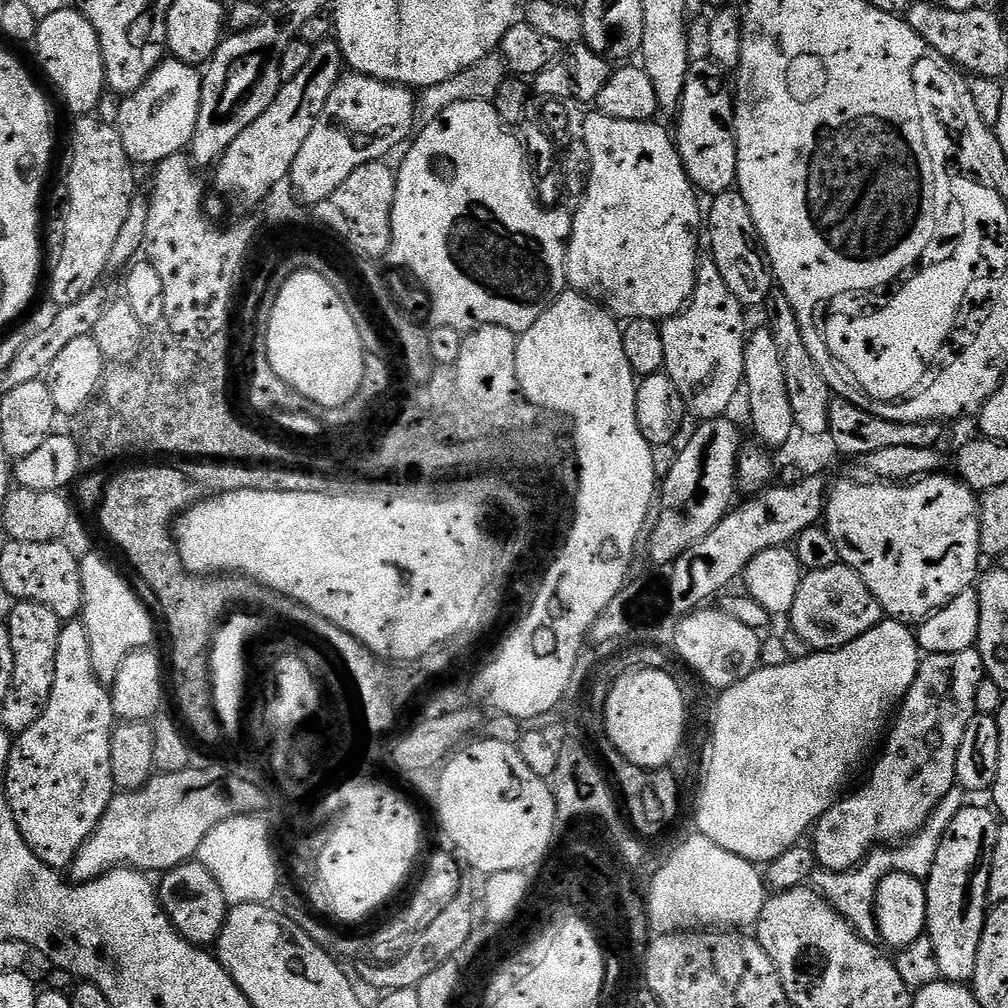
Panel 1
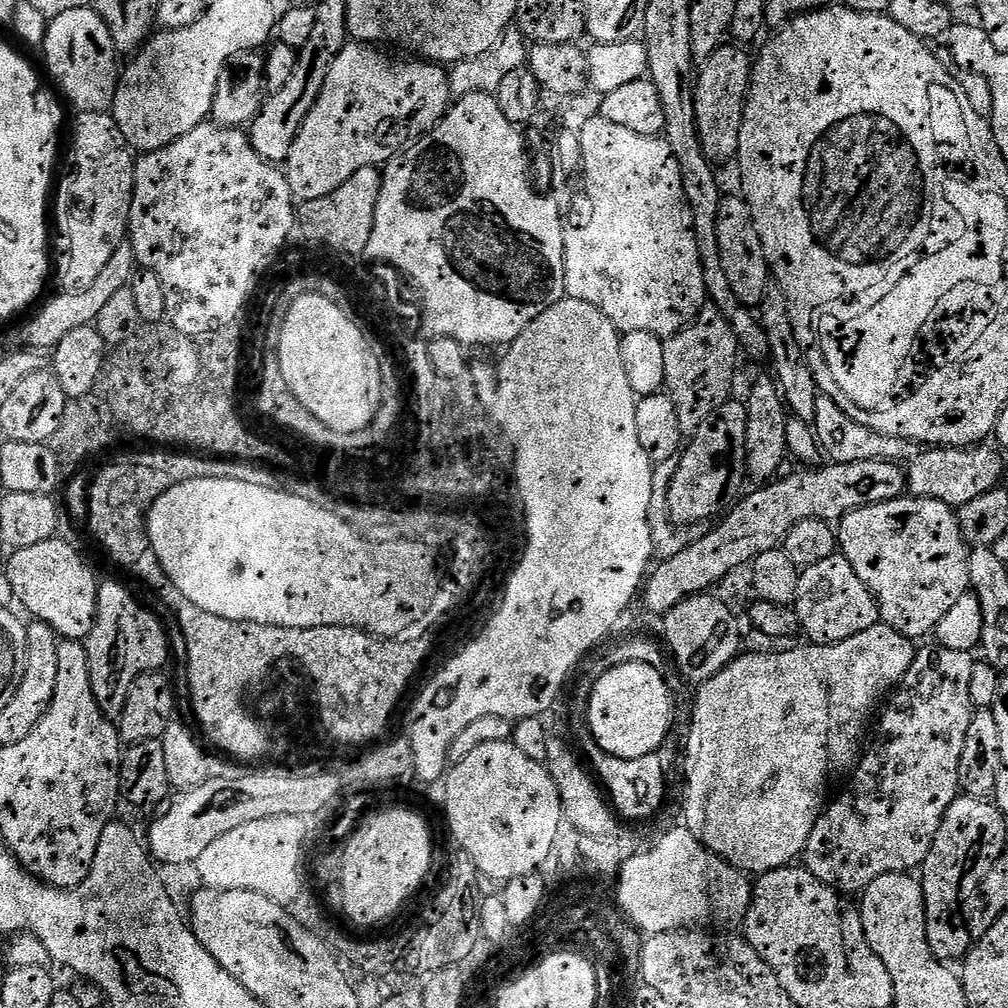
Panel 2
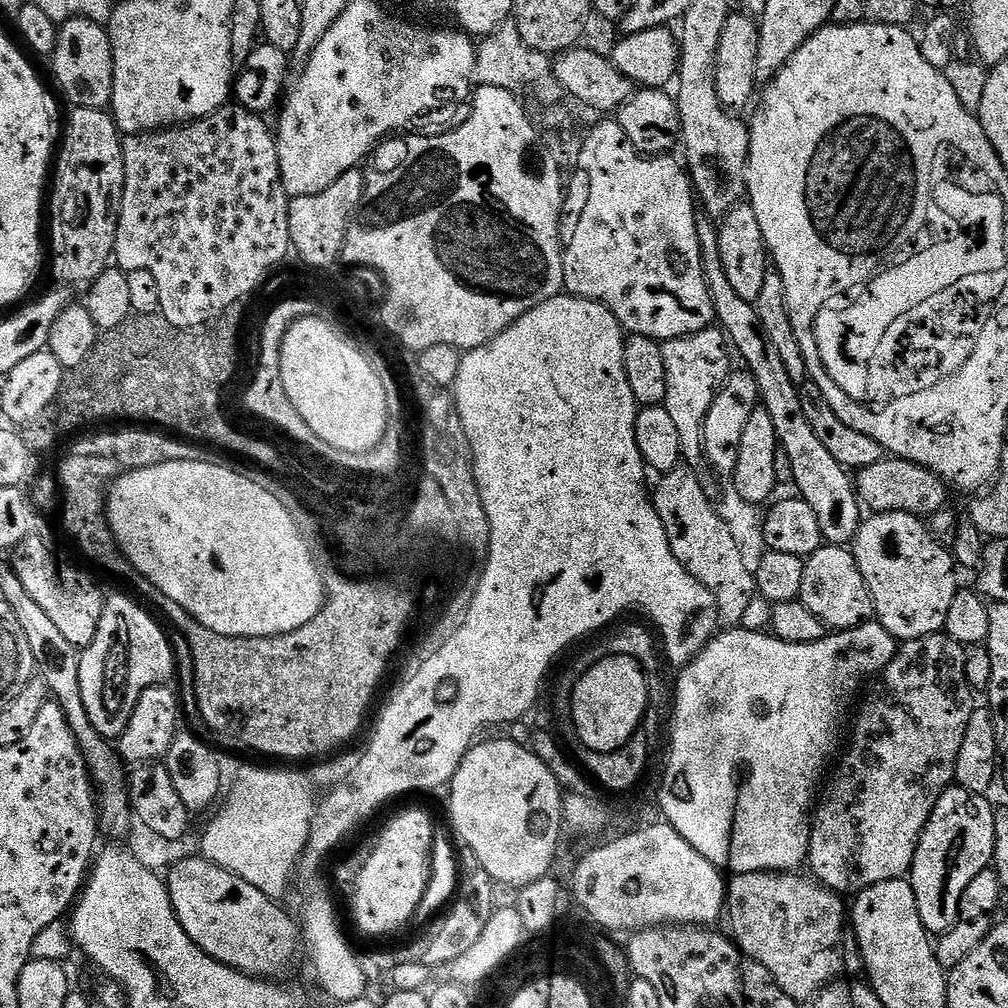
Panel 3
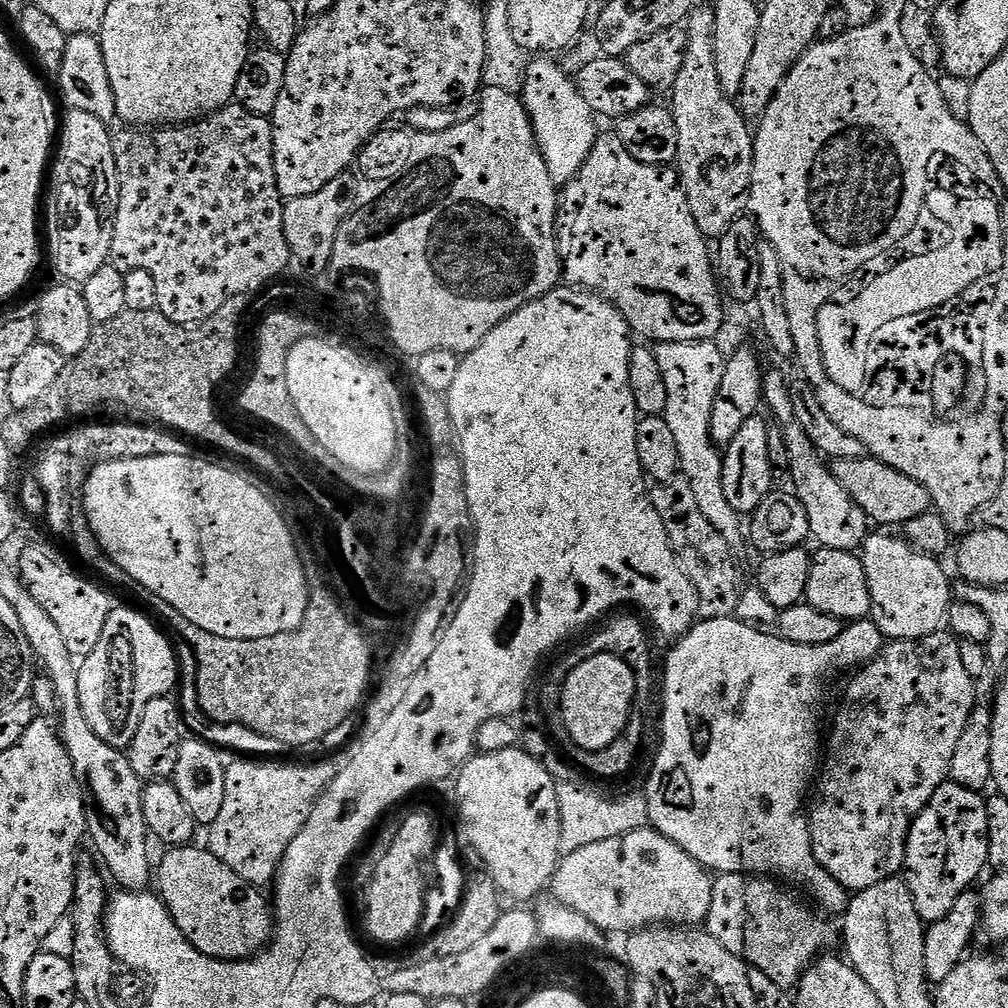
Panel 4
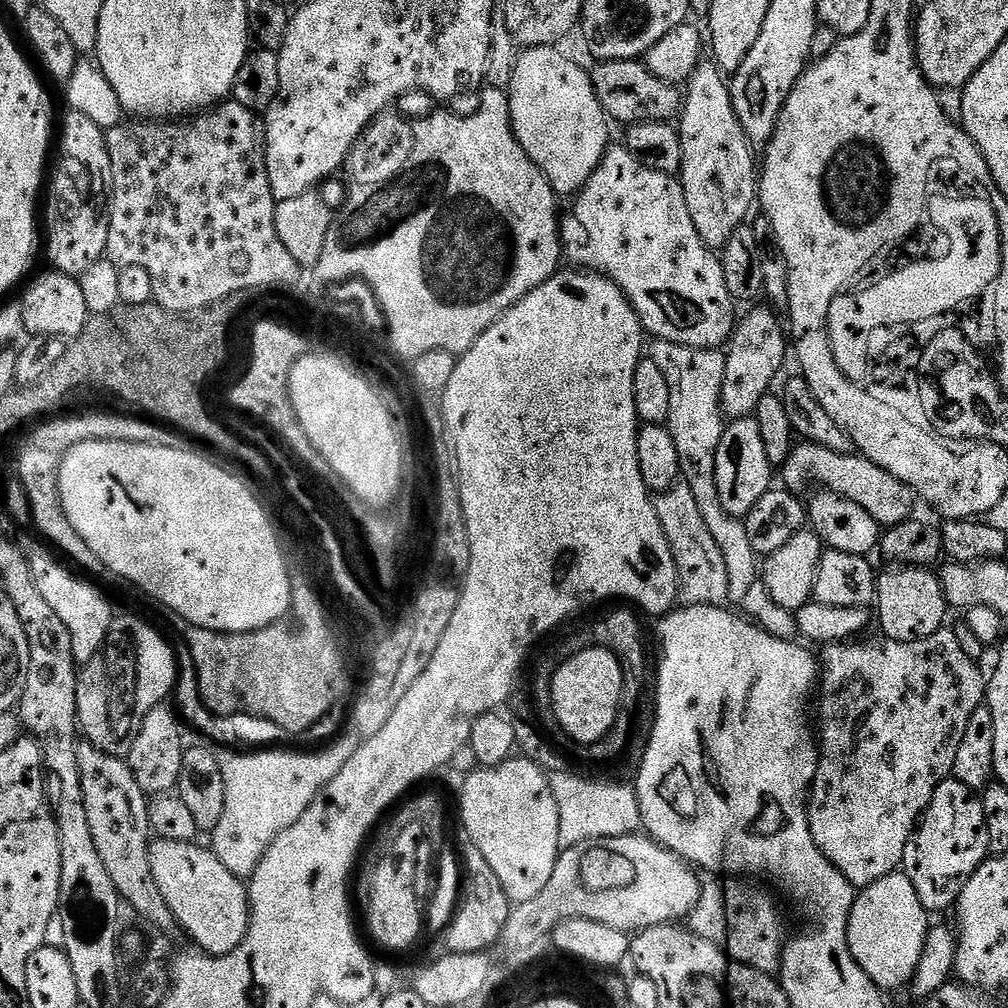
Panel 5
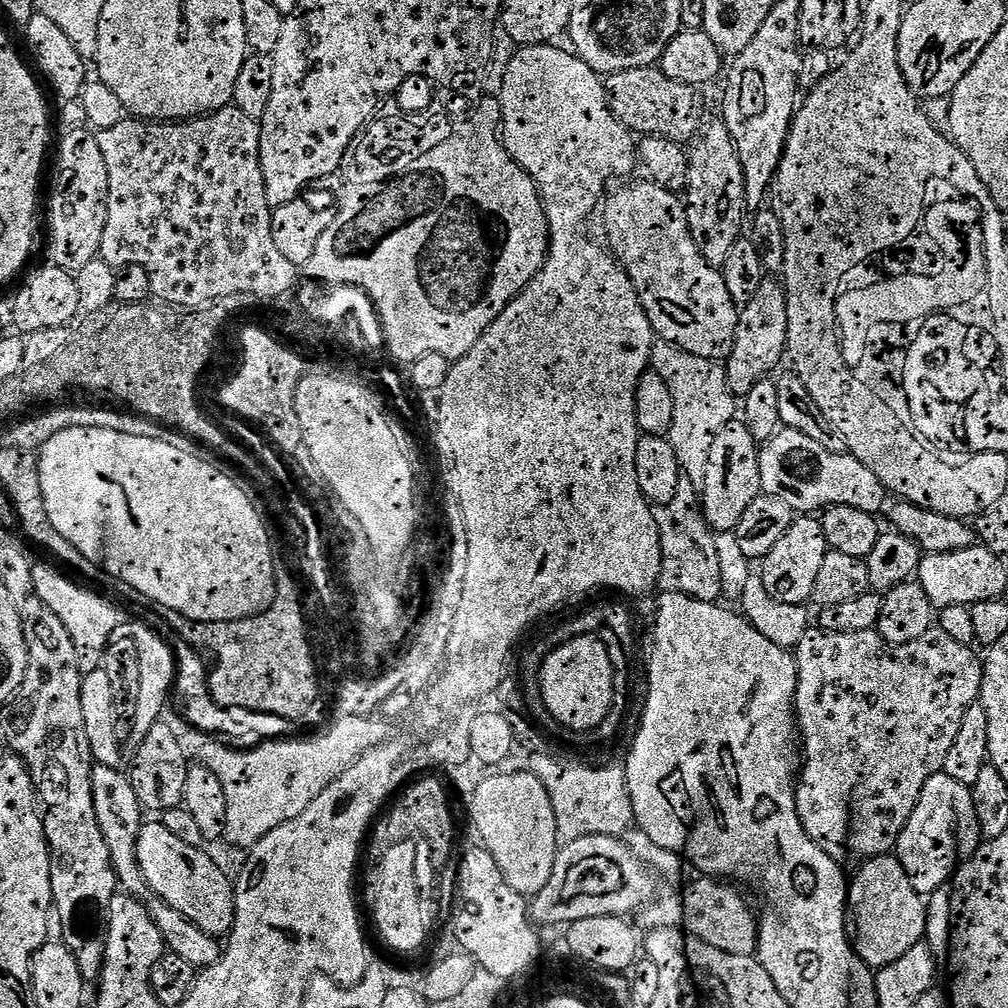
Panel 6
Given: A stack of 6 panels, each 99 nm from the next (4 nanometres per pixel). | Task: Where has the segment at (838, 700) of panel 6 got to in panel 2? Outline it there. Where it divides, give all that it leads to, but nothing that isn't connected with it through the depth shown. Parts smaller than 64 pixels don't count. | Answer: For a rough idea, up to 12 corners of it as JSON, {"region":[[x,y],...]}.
{"region":[[921,647],[803,867],[841,894],[923,869],[974,711]]}

